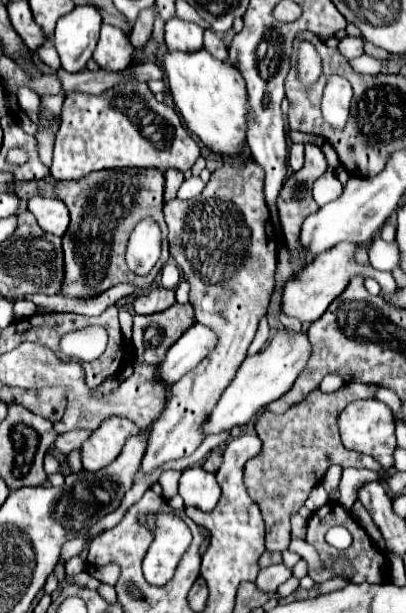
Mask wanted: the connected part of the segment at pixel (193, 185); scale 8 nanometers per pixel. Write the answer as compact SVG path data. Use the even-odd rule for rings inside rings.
M188 177L184 179L182 187L178 189L178 199L192 199L196 195L200 195L204 189L204 181L200 177Z

